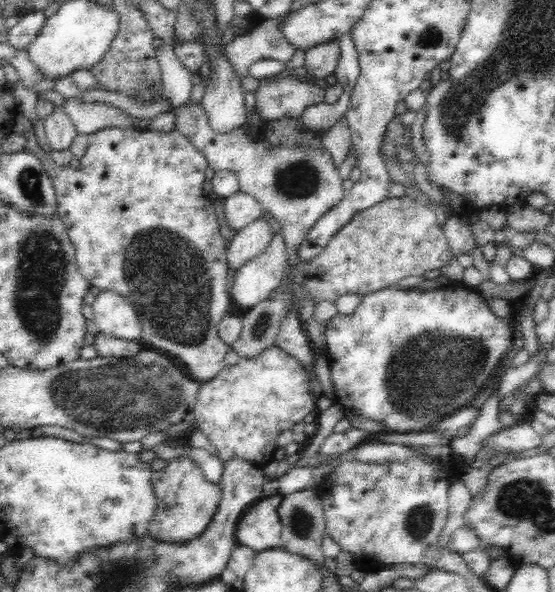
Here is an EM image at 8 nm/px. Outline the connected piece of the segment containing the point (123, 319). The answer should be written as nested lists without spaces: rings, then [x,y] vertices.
[[[101,291],[91,304],[93,319],[100,333],[140,341],[141,322],[133,303],[114,291]]]

